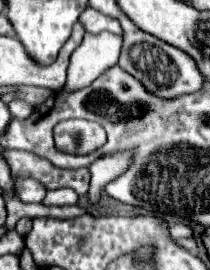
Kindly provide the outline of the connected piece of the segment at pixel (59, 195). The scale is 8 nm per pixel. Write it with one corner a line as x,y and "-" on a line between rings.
72,188
48,190
46,198
42,200
44,206
68,206
68,204
76,204
76,202
78,202
78,194

